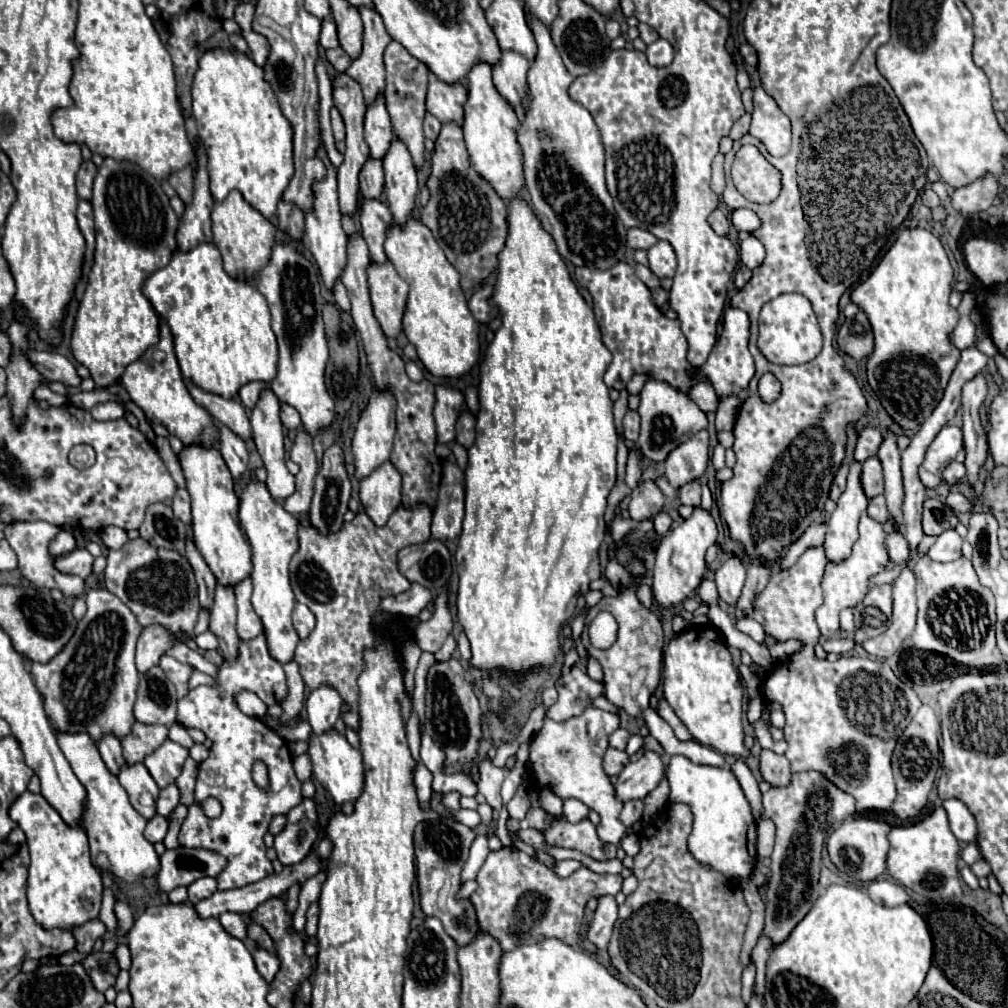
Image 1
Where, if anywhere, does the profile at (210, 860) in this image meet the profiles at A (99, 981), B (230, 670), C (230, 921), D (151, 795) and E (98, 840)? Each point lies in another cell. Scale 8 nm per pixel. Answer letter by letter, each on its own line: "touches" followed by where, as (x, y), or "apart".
A: apart
B: touches (209, 849)
C: apart
D: apart
E: touches (159, 867)

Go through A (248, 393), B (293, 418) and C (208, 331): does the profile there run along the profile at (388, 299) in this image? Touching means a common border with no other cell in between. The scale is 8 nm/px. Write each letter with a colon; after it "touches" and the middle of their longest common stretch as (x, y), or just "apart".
A: apart
B: apart
C: apart

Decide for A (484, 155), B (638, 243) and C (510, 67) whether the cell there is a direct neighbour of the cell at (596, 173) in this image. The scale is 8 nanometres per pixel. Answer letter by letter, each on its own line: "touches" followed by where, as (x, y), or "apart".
A: touches (521, 156)
B: touches (625, 238)
C: touches (527, 83)

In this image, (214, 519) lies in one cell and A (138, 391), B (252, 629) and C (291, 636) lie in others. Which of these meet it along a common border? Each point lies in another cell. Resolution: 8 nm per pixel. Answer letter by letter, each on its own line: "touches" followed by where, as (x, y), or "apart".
A: touches (199, 445)
B: touches (241, 581)
C: touches (245, 534)

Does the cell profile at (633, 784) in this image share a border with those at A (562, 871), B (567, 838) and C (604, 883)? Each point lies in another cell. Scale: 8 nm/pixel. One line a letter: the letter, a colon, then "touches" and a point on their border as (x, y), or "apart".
A: apart
B: apart
C: apart

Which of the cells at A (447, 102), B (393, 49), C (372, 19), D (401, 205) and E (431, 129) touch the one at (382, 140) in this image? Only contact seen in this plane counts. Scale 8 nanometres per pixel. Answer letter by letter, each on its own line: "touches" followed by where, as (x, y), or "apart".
A: apart
B: touches (388, 115)
C: touches (375, 101)
D: touches (388, 148)
E: apart

